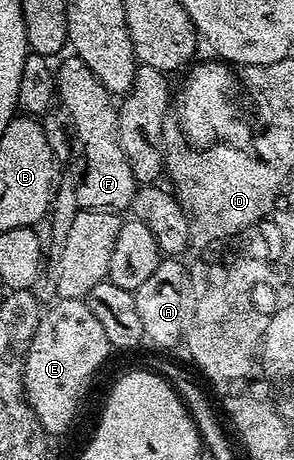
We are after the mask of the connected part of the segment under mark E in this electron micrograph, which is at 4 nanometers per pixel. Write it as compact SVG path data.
M64 297L55 302L51 309L49 306L43 312L30 344L24 350L26 361L21 362L22 382L26 385L26 402L32 407L36 419L42 424L47 435L69 431L70 424L82 405L82 396L85 395L90 380L97 375L98 368L109 359L110 353L112 354L108 335L104 335L104 326L100 324L100 319L96 319L96 315L92 315L85 300Z

